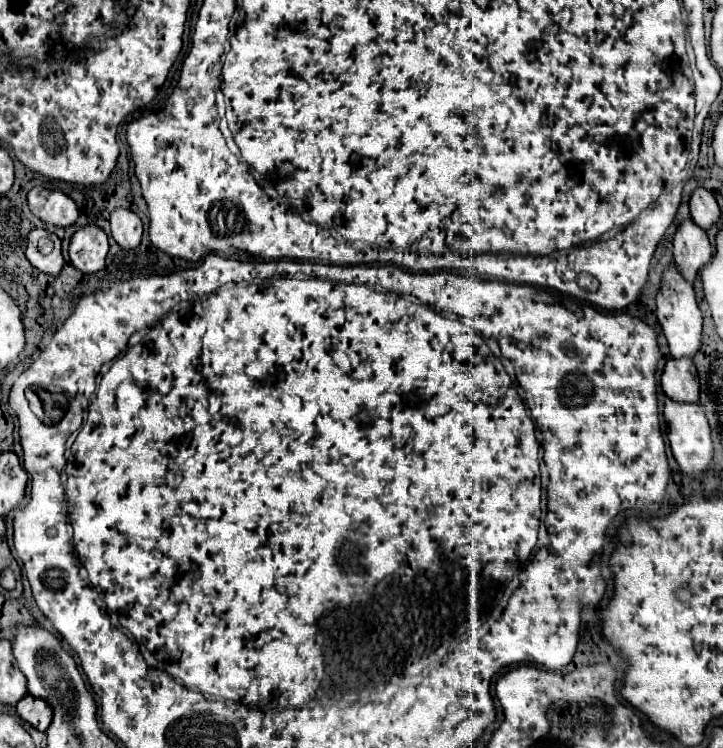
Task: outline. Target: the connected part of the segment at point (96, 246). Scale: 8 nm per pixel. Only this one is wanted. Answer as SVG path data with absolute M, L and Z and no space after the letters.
M82 227L74 233L70 243L70 261L80 273L98 273L106 265L108 237L98 227Z

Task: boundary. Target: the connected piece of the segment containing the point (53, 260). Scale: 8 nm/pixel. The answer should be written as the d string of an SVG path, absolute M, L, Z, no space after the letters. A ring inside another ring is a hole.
M32 229L30 233L30 239L28 239L28 245L26 245L26 259L42 273L48 273L48 275L58 275L64 267L64 257L62 257L62 251L60 251L60 239L52 233L48 233L46 229ZM42 237L48 237L52 239L52 245L54 249L48 253L48 255L42 255L40 249L38 249L38 241Z

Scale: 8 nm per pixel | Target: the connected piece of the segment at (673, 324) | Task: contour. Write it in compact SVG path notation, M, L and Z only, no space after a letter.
M672 265L664 271L662 287L656 297L656 305L658 305L656 309L658 323L668 339L670 355L674 359L682 359L682 357L694 359L696 353L702 349L702 313L694 299L694 289L690 287L690 283L684 281L684 277Z

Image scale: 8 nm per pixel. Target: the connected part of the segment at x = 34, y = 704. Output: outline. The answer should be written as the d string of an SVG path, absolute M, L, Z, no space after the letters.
M26 695L16 705L16 711L26 723L30 723L38 731L46 731L52 723L52 709L44 699L36 699L32 695Z

